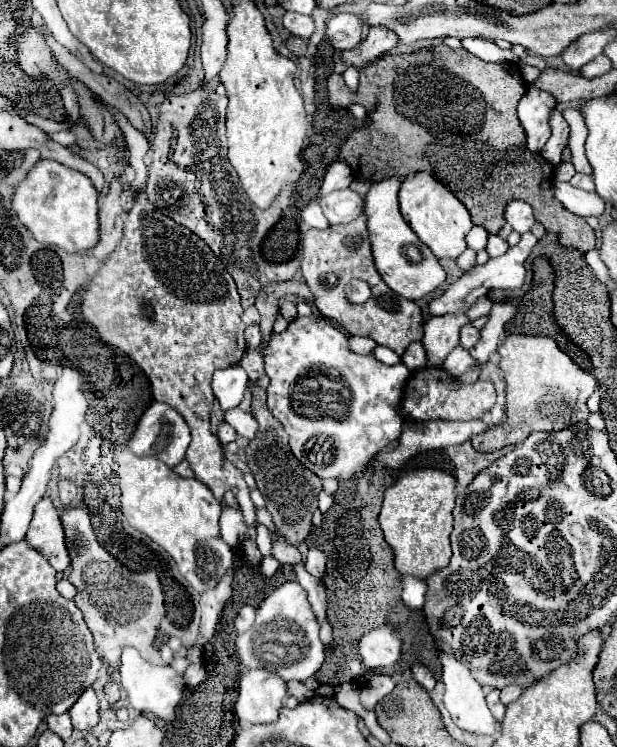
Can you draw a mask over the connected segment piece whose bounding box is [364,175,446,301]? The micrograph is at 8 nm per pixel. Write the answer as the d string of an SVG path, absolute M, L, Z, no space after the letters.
M398 175L386 177L382 181L374 181L364 199L364 215L368 223L368 235L370 235L376 271L380 273L380 277L392 291L396 291L398 295L406 299L416 301L436 291L444 283L446 273L440 267L434 253L418 239L418 235L402 219L402 213L398 207L400 183L402 179Z

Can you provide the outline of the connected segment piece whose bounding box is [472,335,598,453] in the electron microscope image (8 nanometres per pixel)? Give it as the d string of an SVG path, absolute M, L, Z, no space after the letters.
M508 335L498 347L498 353L500 369L506 379L508 417L504 425L490 427L486 433L472 437L474 449L484 453L498 451L508 445L522 443L534 431L560 431L588 419L590 411L586 401L594 393L598 381L594 375L580 369L566 353L562 353L552 337Z

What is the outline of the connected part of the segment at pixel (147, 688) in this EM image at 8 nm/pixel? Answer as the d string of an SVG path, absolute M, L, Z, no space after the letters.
M126 647L122 651L122 663L120 663L120 681L122 681L122 687L128 695L128 701L130 705L140 711L140 713L150 713L158 719L162 719L164 723L170 723L170 725L178 725L176 723L176 705L180 703L182 699L182 691L184 691L184 679L182 675L178 675L172 667L162 667L162 665L152 665L148 661L144 661L140 657L140 653L132 647Z

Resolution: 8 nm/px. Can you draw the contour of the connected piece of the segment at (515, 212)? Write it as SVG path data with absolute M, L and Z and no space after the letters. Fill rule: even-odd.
M510 201L506 205L506 221L518 231L518 233L526 233L532 229L532 225L536 223L534 219L534 211L528 203L524 201Z

